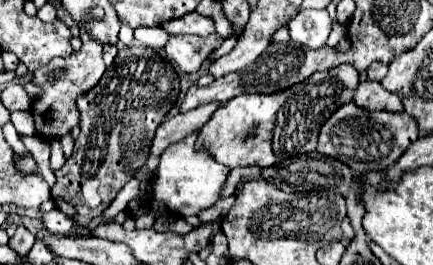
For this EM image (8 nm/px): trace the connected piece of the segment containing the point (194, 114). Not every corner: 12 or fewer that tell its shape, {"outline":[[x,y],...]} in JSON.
{"outline":[[209,102],[157,128],[151,156],[199,132],[223,106]]}

